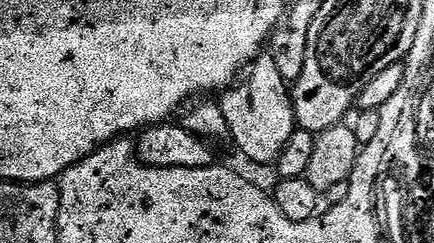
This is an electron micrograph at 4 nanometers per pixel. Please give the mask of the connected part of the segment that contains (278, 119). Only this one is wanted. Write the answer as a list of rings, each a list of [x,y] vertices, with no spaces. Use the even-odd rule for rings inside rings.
[[[261,53],[248,68],[250,74],[221,93],[220,103],[233,147],[238,147],[254,164],[273,165],[280,158],[288,138],[297,128],[293,93],[276,67],[274,56]]]

